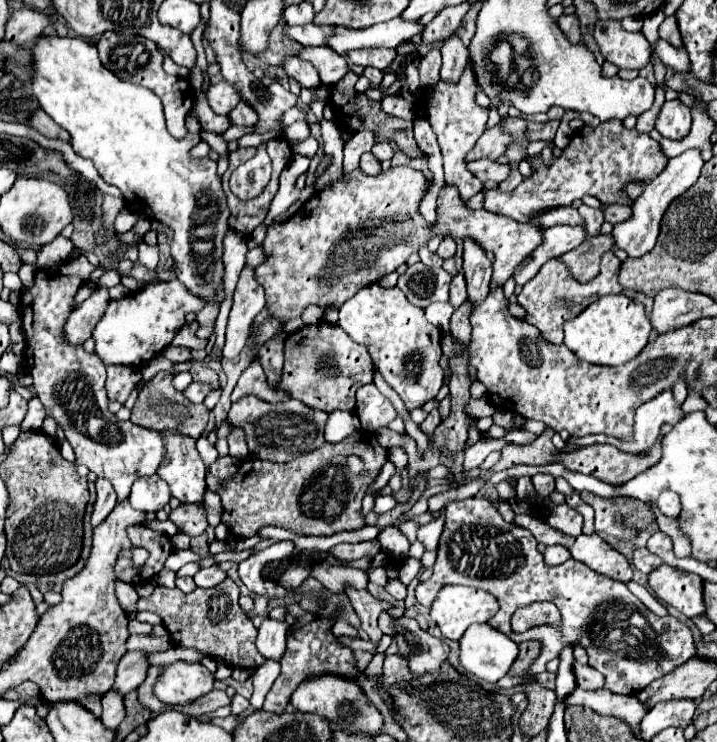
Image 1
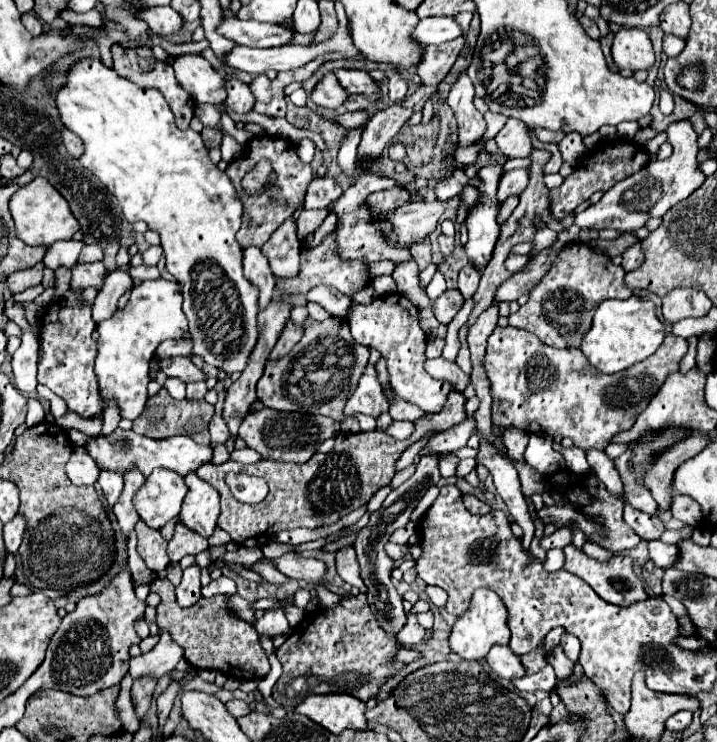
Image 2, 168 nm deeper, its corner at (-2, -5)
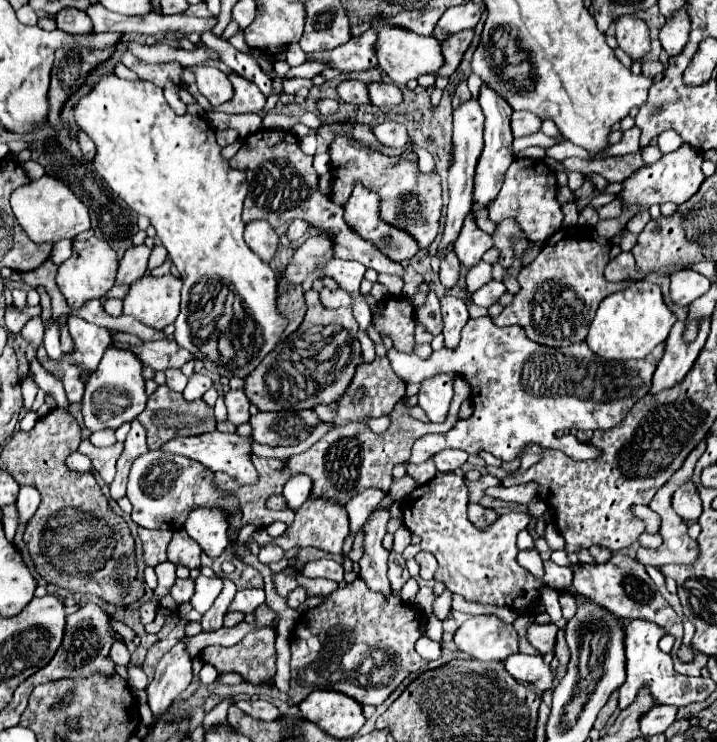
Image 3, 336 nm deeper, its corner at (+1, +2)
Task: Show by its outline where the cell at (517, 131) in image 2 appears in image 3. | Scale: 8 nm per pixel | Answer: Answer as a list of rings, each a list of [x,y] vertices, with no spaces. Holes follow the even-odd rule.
[[[514,112],[512,114],[514,138],[534,134],[534,132],[540,130],[540,126],[542,126],[542,120],[536,114],[532,114],[532,112]]]

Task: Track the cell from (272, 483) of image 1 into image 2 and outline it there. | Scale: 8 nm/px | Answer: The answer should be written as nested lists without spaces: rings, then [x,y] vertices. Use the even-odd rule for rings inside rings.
[[[453,391],[449,393],[449,399],[441,413],[431,415],[431,419],[427,421],[423,419],[417,421],[415,433],[411,435],[409,441],[397,441],[383,431],[369,431],[369,433],[347,431],[335,437],[335,447],[331,455],[315,453],[315,457],[311,457],[303,465],[291,465],[281,461],[257,461],[251,465],[241,465],[229,459],[223,465],[205,463],[197,469],[197,475],[219,491],[221,515],[217,525],[231,535],[231,541],[235,541],[241,547],[263,547],[269,541],[273,541],[275,535],[281,531],[293,531],[297,527],[315,529],[315,527],[337,523],[341,517],[365,505],[377,489],[391,483],[395,475],[395,461],[401,457],[405,447],[421,439],[427,431],[435,431],[435,429],[445,431],[465,419],[467,419],[465,397],[459,391]],[[229,471],[247,473],[265,479],[269,485],[267,497],[257,505],[245,505],[237,501],[225,483],[225,475]]]

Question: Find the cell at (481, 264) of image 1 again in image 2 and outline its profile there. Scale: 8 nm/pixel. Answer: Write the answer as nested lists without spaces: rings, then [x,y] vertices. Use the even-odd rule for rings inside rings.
[[[487,165],[479,171],[479,177],[483,179],[483,185],[479,187],[483,197],[467,215],[469,241],[465,245],[465,253],[469,257],[469,263],[481,271],[487,261],[491,261],[495,243],[499,239],[499,225],[495,221],[499,201],[495,197],[495,189],[501,177],[501,167]]]

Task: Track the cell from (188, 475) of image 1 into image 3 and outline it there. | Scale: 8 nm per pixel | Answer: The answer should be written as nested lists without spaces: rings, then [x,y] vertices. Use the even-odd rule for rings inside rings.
[[[192,510],[184,530],[210,558],[224,554],[226,546],[230,544],[224,518],[220,518],[220,514],[212,514],[212,510]]]

